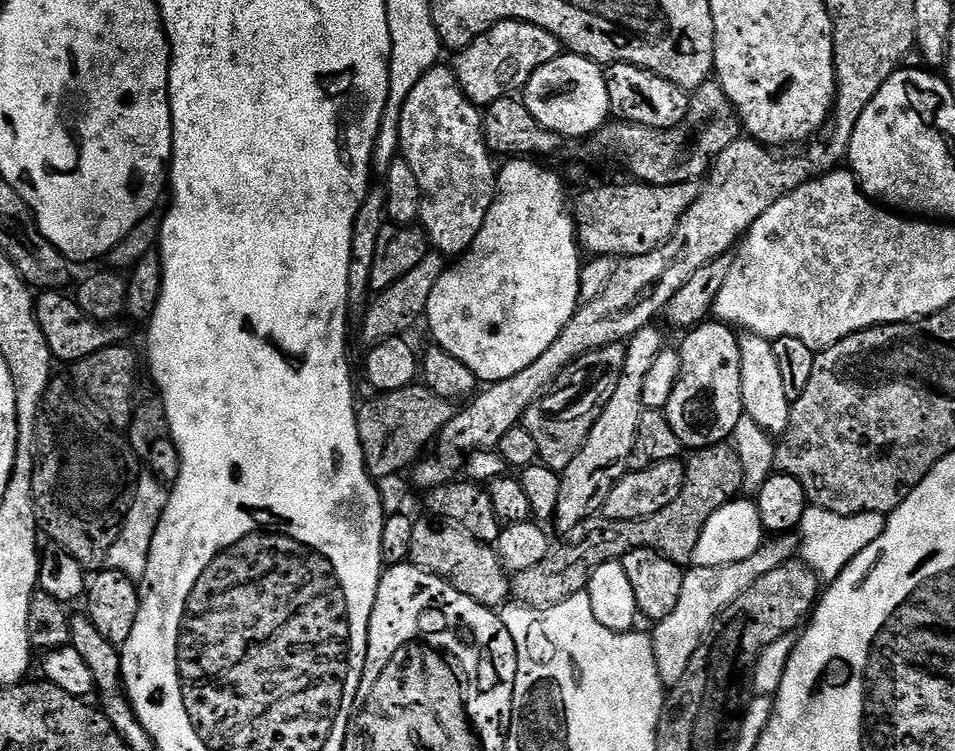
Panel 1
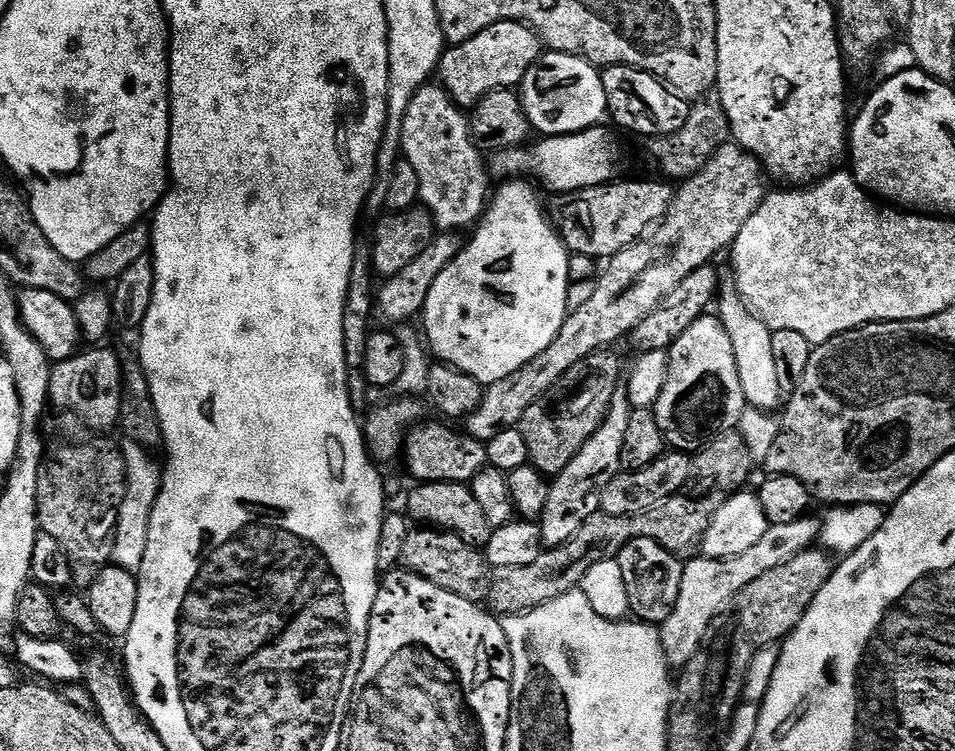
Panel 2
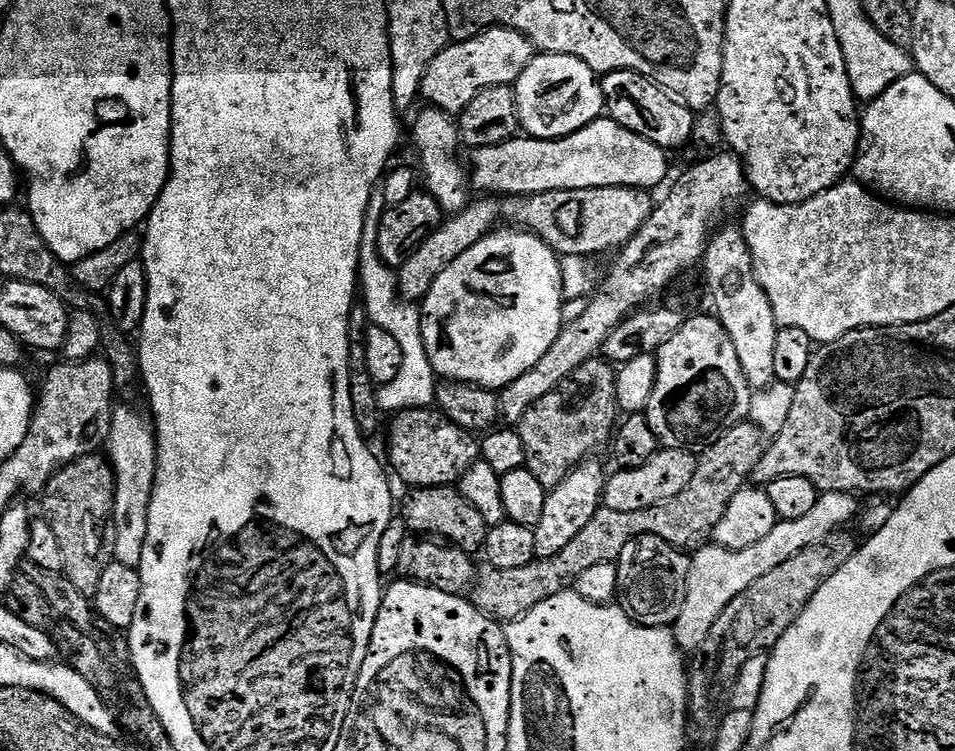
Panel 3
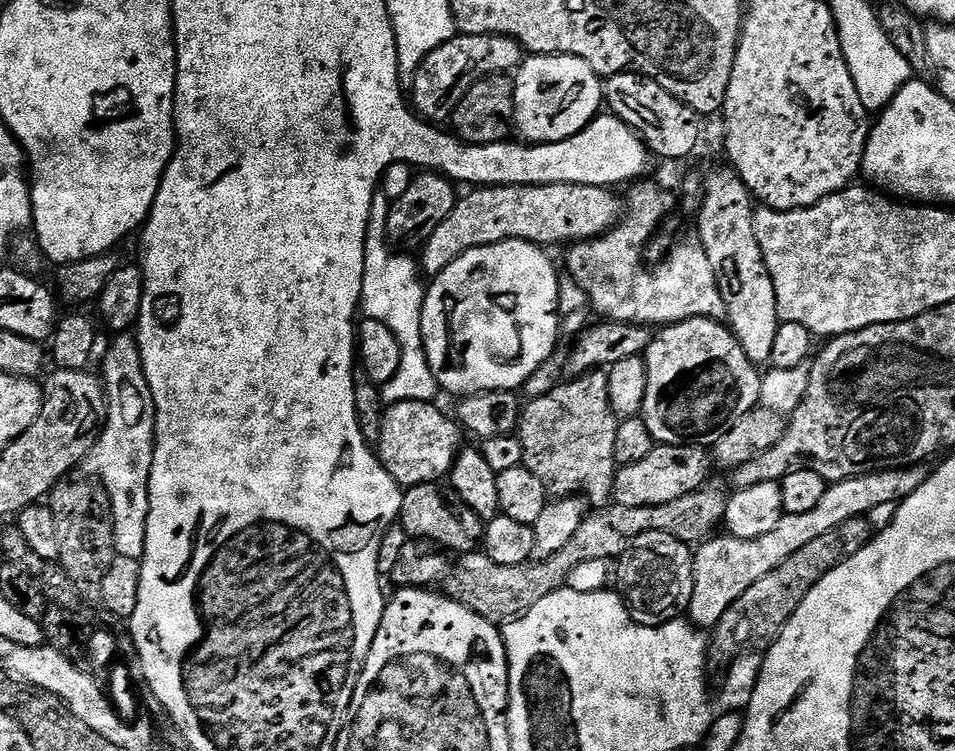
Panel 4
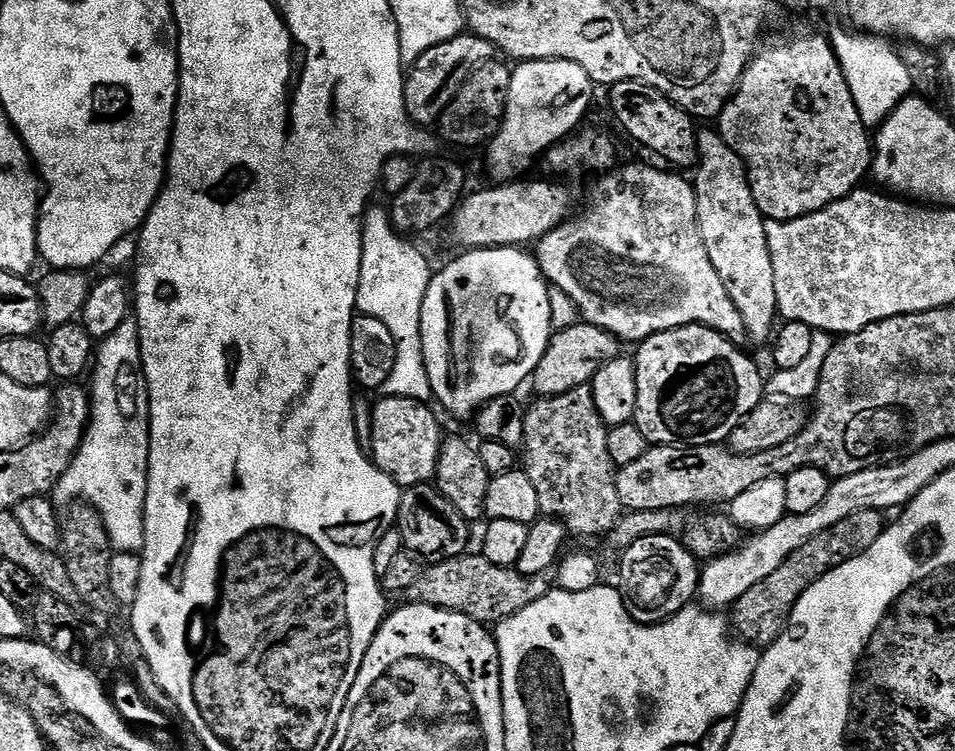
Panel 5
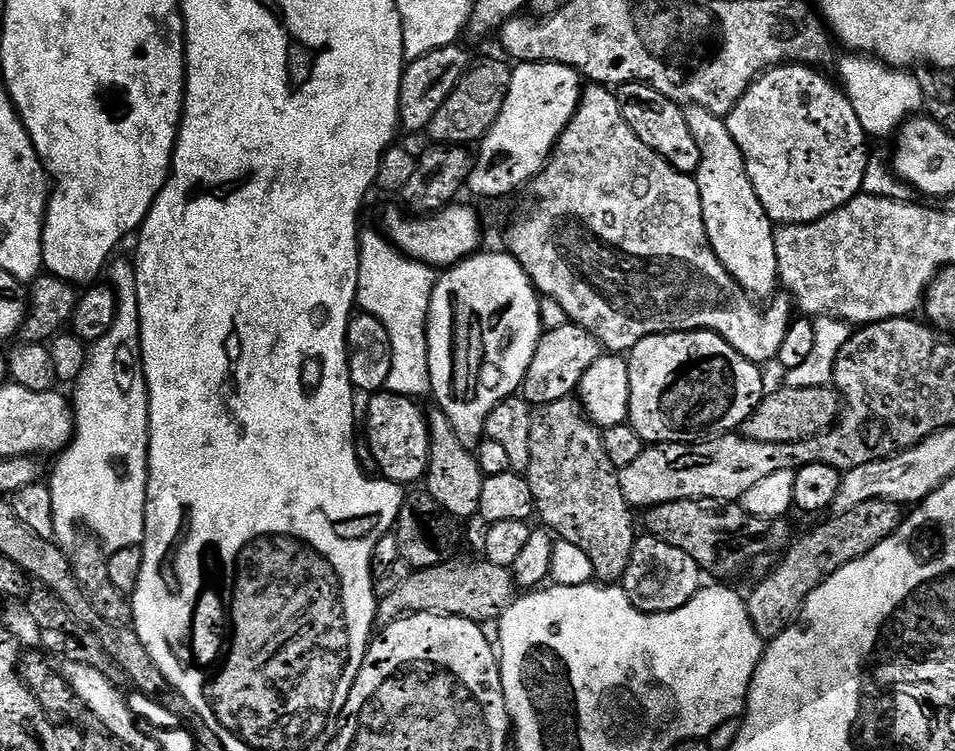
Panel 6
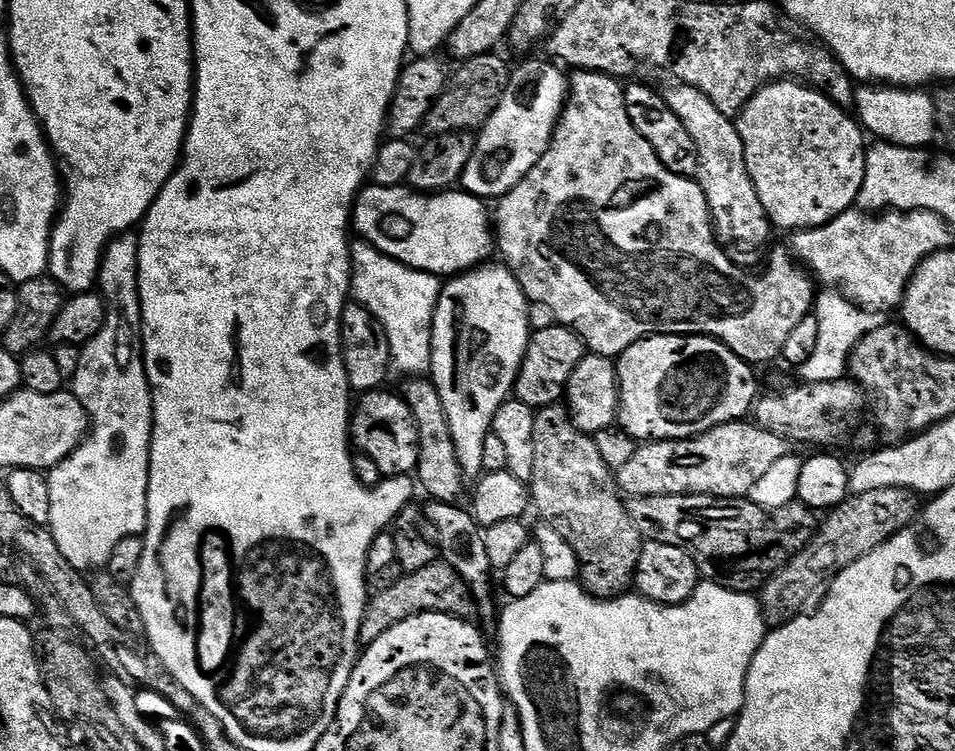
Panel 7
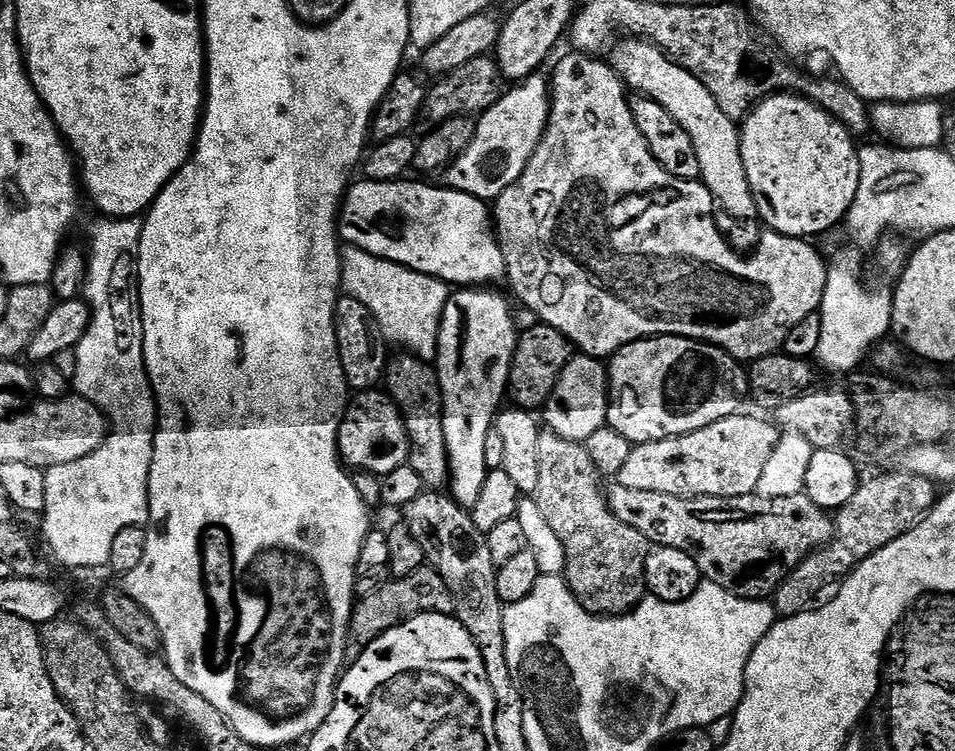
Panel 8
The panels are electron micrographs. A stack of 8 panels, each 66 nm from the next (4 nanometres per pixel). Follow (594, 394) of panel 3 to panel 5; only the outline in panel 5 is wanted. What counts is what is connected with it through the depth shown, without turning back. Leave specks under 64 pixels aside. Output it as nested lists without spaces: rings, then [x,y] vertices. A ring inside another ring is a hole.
[[[587,384],[574,390],[566,390],[566,394],[557,396],[541,396],[527,405],[524,421],[524,443],[522,445],[522,470],[534,482],[534,490],[538,490],[538,506],[545,517],[559,520],[569,533],[576,536],[600,536],[611,533],[622,515],[616,473],[618,471],[610,458],[610,450],[606,450],[606,438],[609,425],[604,423],[598,414],[598,406],[594,406],[594,394]]]

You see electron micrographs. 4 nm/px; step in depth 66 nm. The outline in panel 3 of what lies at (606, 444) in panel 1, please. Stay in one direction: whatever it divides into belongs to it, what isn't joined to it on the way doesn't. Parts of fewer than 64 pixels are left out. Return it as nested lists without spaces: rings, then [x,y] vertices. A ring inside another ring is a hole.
[[[592,458],[583,464],[577,464],[560,485],[549,491],[542,519],[534,530],[537,557],[558,554],[558,550],[563,550],[586,527],[586,522],[590,522],[590,518],[594,518],[596,511],[602,507],[605,483],[606,471],[596,458]]]

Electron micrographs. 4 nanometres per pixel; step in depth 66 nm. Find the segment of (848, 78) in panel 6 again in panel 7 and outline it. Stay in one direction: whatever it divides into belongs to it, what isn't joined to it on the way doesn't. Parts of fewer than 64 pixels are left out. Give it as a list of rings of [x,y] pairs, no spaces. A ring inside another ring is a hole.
[[[860,86],[856,89],[855,115],[869,137],[885,144],[897,144],[903,148],[917,150],[927,149],[927,144],[937,139],[936,119],[934,118],[934,102],[931,95],[924,90],[911,88],[894,88],[891,86]]]

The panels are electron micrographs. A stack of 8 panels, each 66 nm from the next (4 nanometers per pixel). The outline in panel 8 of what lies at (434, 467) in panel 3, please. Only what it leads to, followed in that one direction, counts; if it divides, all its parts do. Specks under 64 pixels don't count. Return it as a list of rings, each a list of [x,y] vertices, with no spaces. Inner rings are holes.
[[[384,390],[356,392],[347,401],[344,416],[340,419],[338,446],[340,459],[349,469],[369,471],[381,478],[392,476],[400,467],[408,464],[408,454],[412,451],[406,422]]]

